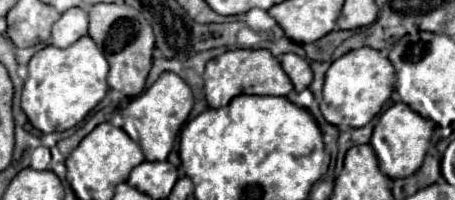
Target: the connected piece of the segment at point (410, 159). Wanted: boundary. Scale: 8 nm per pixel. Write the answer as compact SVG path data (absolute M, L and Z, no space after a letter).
M392 104L386 112L383 112L374 126L374 134L370 138L370 146L374 148L378 156L380 170L390 178L408 178L412 176L424 162L426 150L430 147L430 139L435 123L432 120L422 118L414 110L410 110L406 104Z

